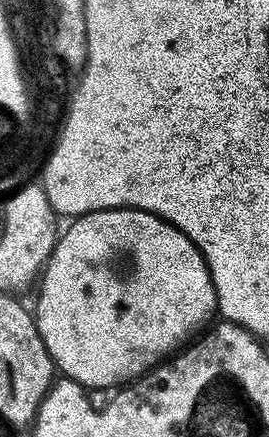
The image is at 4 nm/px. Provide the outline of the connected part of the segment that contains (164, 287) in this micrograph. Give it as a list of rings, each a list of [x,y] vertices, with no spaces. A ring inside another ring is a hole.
[[[101,209],[95,213],[86,213],[82,217],[75,217],[67,225],[70,226],[67,229],[65,226],[61,230],[52,255],[40,273],[42,286],[38,289],[36,320],[40,335],[50,352],[50,358],[54,360],[55,366],[61,372],[62,369],[66,372],[63,374],[69,380],[76,381],[79,385],[89,387],[94,391],[125,386],[141,377],[143,373],[153,369],[155,365],[167,360],[175,351],[181,350],[203,328],[201,325],[210,316],[215,316],[218,300],[202,252],[192,243],[192,239],[188,239],[188,235],[184,235],[177,227],[170,225],[162,217],[143,209]]]

